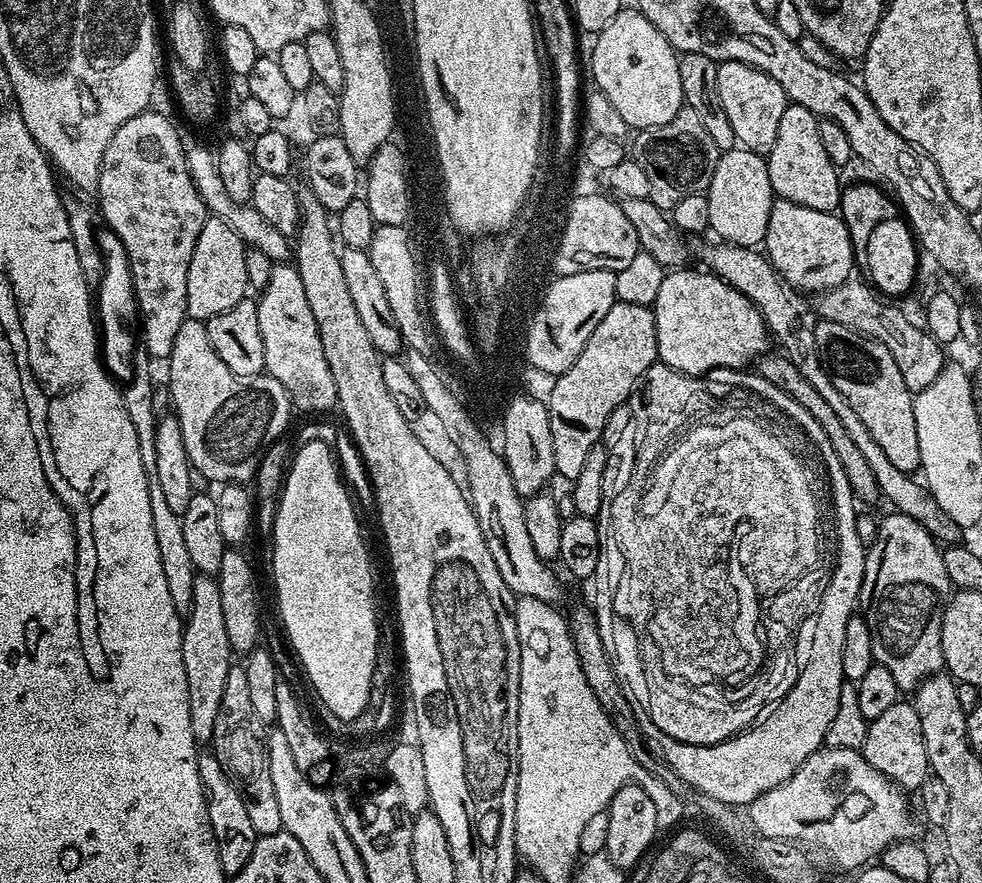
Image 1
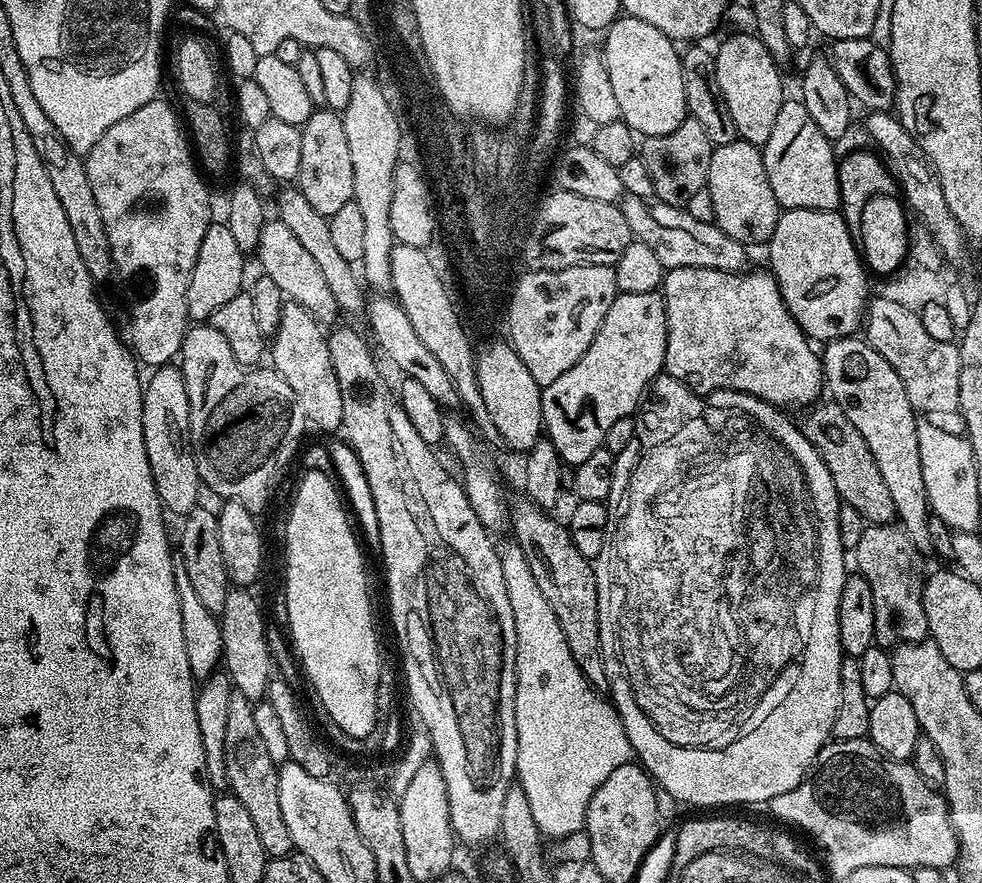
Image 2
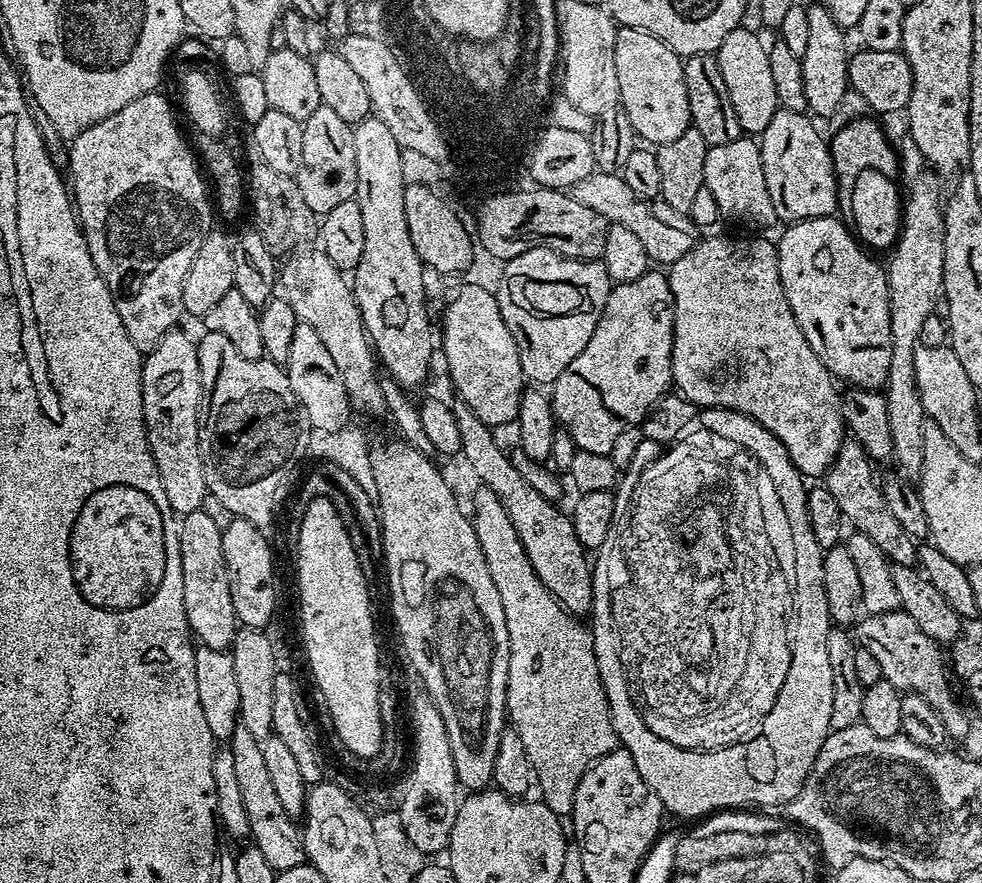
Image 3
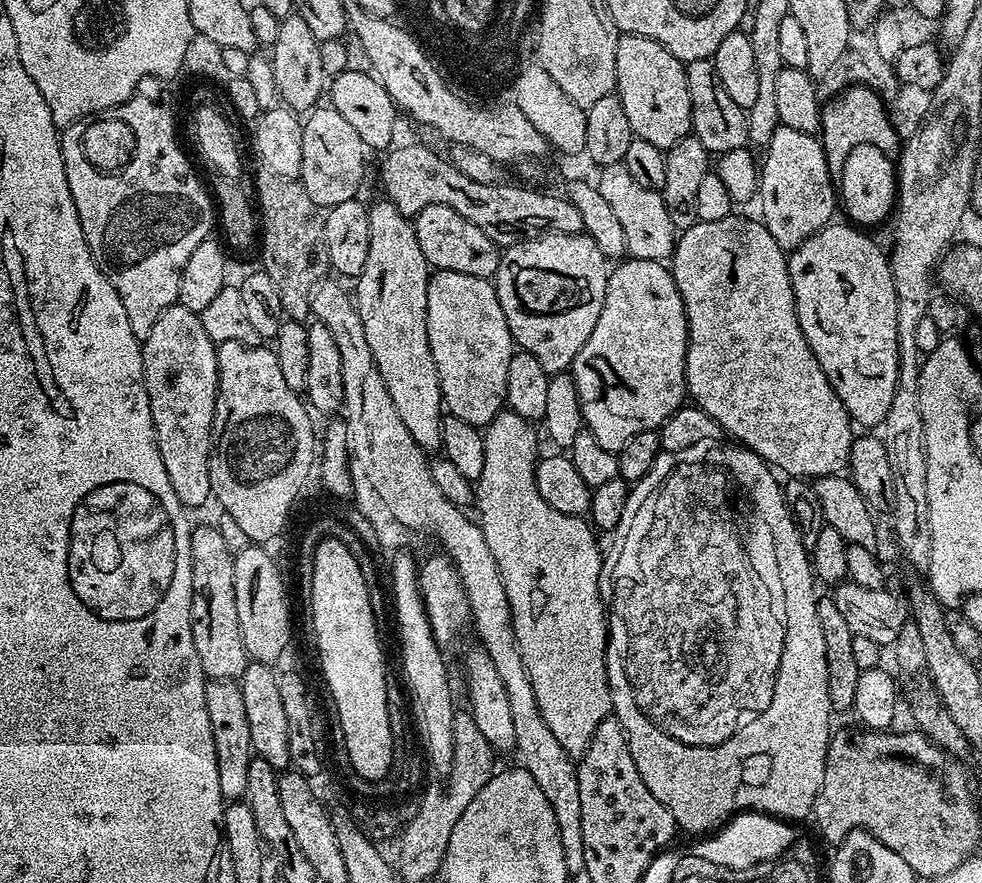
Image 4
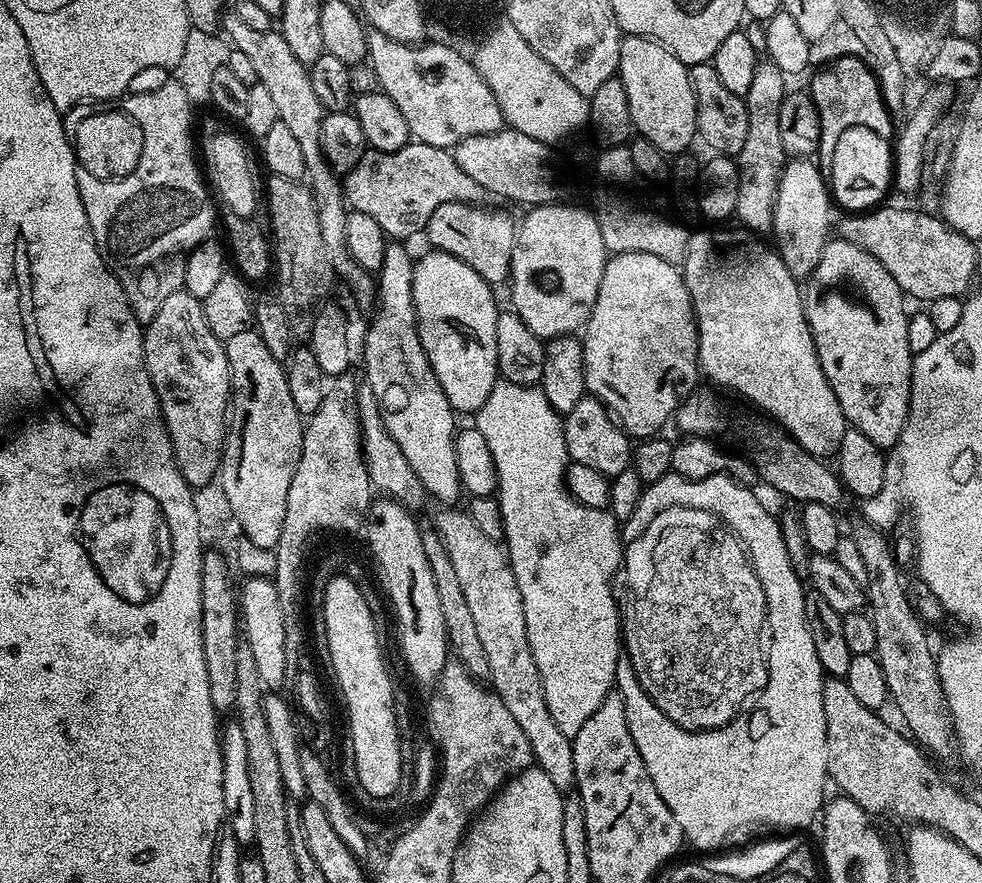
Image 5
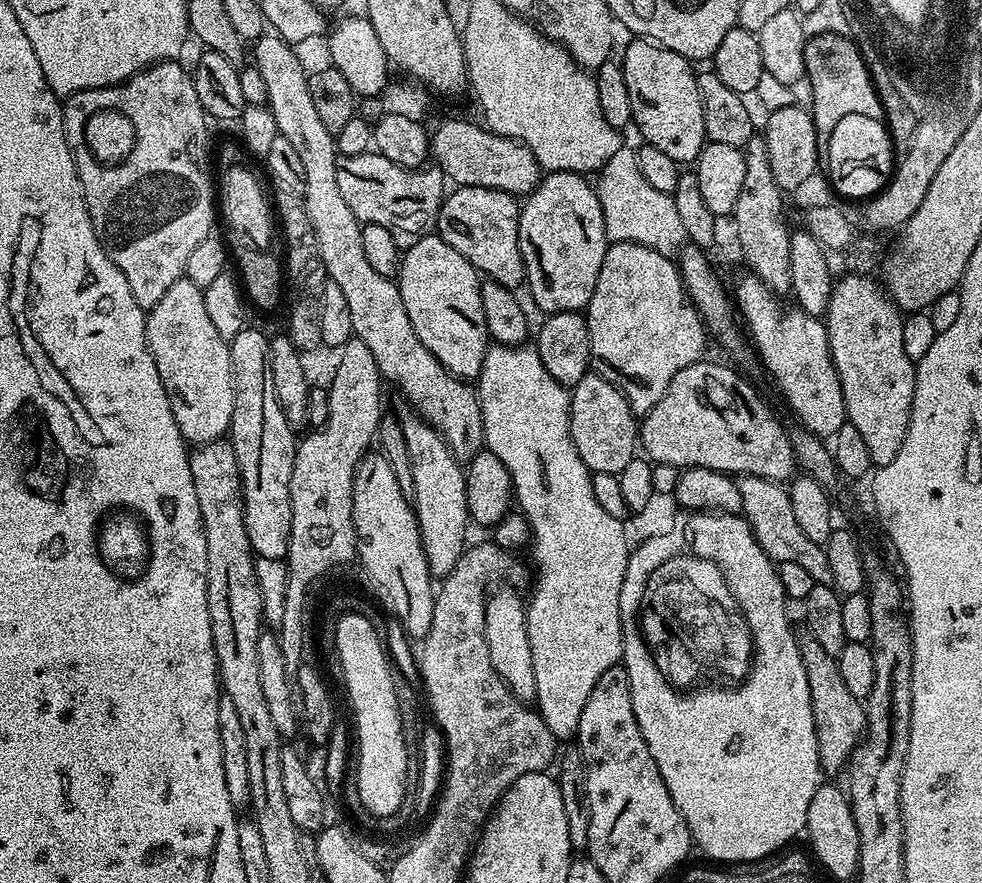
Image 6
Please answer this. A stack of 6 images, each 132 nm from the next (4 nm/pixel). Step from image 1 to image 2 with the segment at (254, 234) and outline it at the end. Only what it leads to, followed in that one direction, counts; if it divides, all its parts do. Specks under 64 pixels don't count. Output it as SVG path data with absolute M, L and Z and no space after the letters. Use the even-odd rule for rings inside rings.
M278 218L269 219L265 223L254 256L255 259L260 259L259 271L270 277L291 303L300 304L314 319L321 322L327 322L338 316L334 294L330 294L330 286L326 283L318 262L314 262L314 257L303 248L302 242L298 242L293 232Z

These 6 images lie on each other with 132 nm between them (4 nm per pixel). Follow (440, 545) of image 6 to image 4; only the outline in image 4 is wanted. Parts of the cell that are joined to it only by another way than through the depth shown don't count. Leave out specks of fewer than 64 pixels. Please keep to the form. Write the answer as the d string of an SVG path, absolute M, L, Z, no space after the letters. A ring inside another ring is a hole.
M377 198L368 204L370 218L370 254L366 254L366 266L362 266L362 274L355 277L356 292L354 303L362 318L362 330L366 330L366 342L370 346L370 354L374 354L374 362L378 366L378 374L382 374L382 382L386 382L386 390L390 390L390 398L398 410L398 418L406 430L410 430L410 438L425 453L432 454L440 448L440 421L442 419L442 401L440 398L440 379L434 366L434 354L430 354L430 342L426 330L426 294L430 265L422 254L422 246L418 246L416 225L407 216L403 216L389 200Z

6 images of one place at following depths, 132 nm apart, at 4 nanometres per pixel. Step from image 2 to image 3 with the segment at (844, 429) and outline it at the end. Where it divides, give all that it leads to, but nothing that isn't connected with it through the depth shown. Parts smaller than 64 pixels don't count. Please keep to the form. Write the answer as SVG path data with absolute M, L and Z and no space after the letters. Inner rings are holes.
M855 438L845 439L834 462L828 467L826 487L838 501L838 510L842 510L845 521L855 531L866 534L866 538L870 538L870 542L879 546L892 564L913 566L918 560L917 541L913 540L910 534L906 534L906 530L902 530L898 518L894 518L890 506L886 506L881 481L879 479L876 481L876 472L872 467L874 467L873 461L863 444Z

